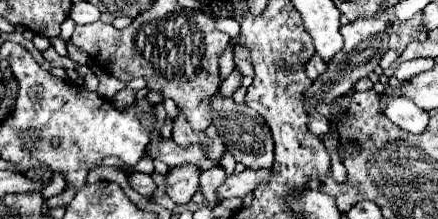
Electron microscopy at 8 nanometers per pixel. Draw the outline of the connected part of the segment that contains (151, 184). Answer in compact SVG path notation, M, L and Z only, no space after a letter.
M131 173L131 175L129 175L129 185L131 185L133 191L141 193L143 197L153 195L153 191L157 189L155 181L151 179L151 175L145 175L145 173Z

